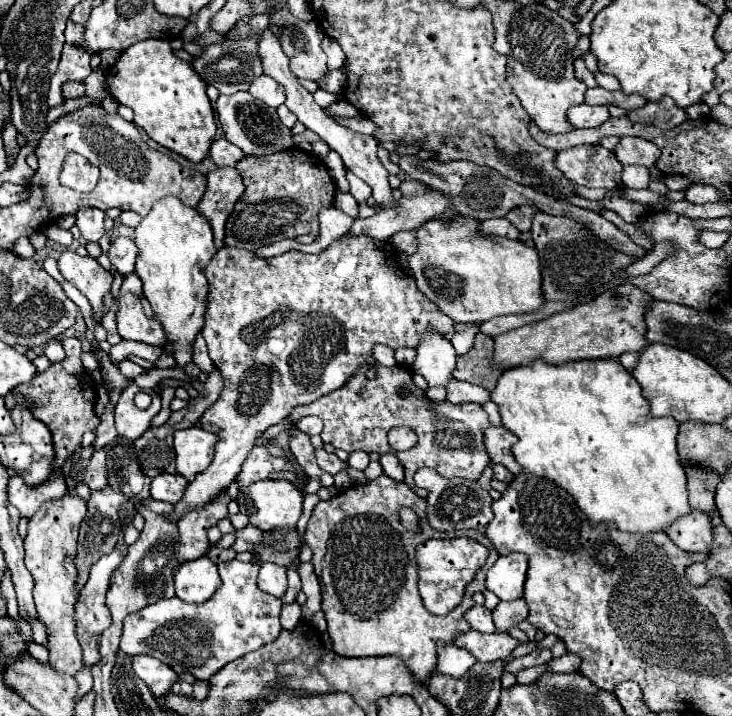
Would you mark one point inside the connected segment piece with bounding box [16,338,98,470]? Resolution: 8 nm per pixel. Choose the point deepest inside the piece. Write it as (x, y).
(63, 396)

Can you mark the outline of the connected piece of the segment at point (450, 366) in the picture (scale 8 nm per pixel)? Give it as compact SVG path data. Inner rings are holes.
M424 332L416 348L412 370L428 380L428 386L448 386L456 366L456 352L440 332Z

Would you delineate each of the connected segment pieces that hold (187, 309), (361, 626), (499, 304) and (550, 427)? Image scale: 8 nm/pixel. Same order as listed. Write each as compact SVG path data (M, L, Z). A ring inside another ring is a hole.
M166 196L164 200L158 200L152 206L152 212L142 218L142 222L136 228L136 246L140 248L140 258L136 262L136 274L140 276L144 284L144 296L152 306L154 320L164 328L168 342L174 346L174 360L180 368L185 368L188 362L192 362L194 352L194 340L196 334L204 326L204 314L206 314L206 296L208 296L208 282L204 280L204 264L212 260L216 254L212 228L204 216L198 214L198 210L188 208L180 204L174 196Z
M380 476L372 482L366 484L352 484L344 492L336 494L330 500L322 500L314 512L312 518L306 526L304 542L312 548L312 564L314 572L320 580L320 592L322 592L322 612L328 622L328 634L334 644L334 652L340 656L400 656L404 664L410 668L414 674L416 682L426 682L428 676L436 670L436 642L454 642L456 636L464 634L470 630L470 624L464 618L464 612L474 606L472 596L476 592L484 592L484 576L478 572L476 578L468 584L466 588L466 598L458 608L454 608L446 616L434 616L430 614L420 598L418 586L416 586L416 544L422 544L428 538L458 538L458 536L468 536L476 538L480 544L486 546L490 552L484 572L488 570L499 558L499 554L493 547L490 540L480 534L478 530L454 530L454 532L440 532L434 530L428 520L426 520L426 500L418 498L404 482L390 480L388 476ZM402 506L412 508L420 516L420 532L408 532L398 518L398 510Z
M458 214L452 224L450 220L444 218L442 220L432 218L416 230L418 252L410 256L410 268L420 292L424 292L434 304L438 304L438 308L446 312L454 322L466 324L486 322L502 314L520 314L538 310L544 304L544 298L540 292L540 260L536 250L520 240L508 240L500 236L480 236L476 228L470 226L470 222L466 220L476 218Z
M538 358L532 364L504 370L492 392L492 402L500 408L502 424L518 436L512 454L524 466L524 472L556 480L574 496L592 522L616 522L622 532L648 534L666 530L676 516L692 510L688 506L686 474L676 450L678 422L650 416L650 404L642 396L640 384L620 360L574 360L552 366Z

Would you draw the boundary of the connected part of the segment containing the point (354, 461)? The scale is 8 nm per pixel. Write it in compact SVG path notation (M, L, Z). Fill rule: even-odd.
M356 450L356 452L350 454L350 458L348 458L350 468L356 468L356 470L366 470L368 462L370 462L370 460L368 460L368 454L362 452L362 450Z

